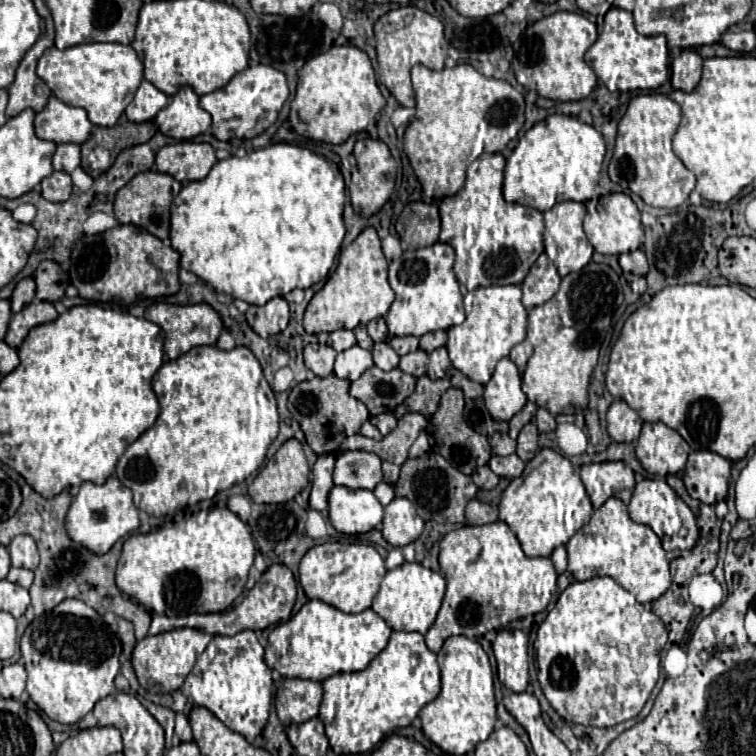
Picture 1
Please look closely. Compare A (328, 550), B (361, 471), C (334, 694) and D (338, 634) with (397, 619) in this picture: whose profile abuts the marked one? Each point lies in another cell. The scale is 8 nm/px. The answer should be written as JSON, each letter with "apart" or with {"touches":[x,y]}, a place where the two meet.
{"A":{"touches":[378,587]},"B":"apart","C":{"touches":[407,631]},"D":{"touches":[381,617]}}

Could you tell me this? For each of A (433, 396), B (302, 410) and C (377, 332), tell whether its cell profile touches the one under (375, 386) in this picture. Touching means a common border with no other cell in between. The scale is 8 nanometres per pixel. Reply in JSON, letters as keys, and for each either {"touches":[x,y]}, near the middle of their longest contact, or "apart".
{"A":{"touches":[407,397]},"B":{"touches":[358,399]},"C":"apart"}

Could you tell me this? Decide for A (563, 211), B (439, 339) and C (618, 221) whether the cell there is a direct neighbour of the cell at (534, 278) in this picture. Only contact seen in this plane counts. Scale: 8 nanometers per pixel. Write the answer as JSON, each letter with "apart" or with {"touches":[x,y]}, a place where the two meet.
{"A":{"touches":[554,264]},"B":"apart","C":"apart"}

